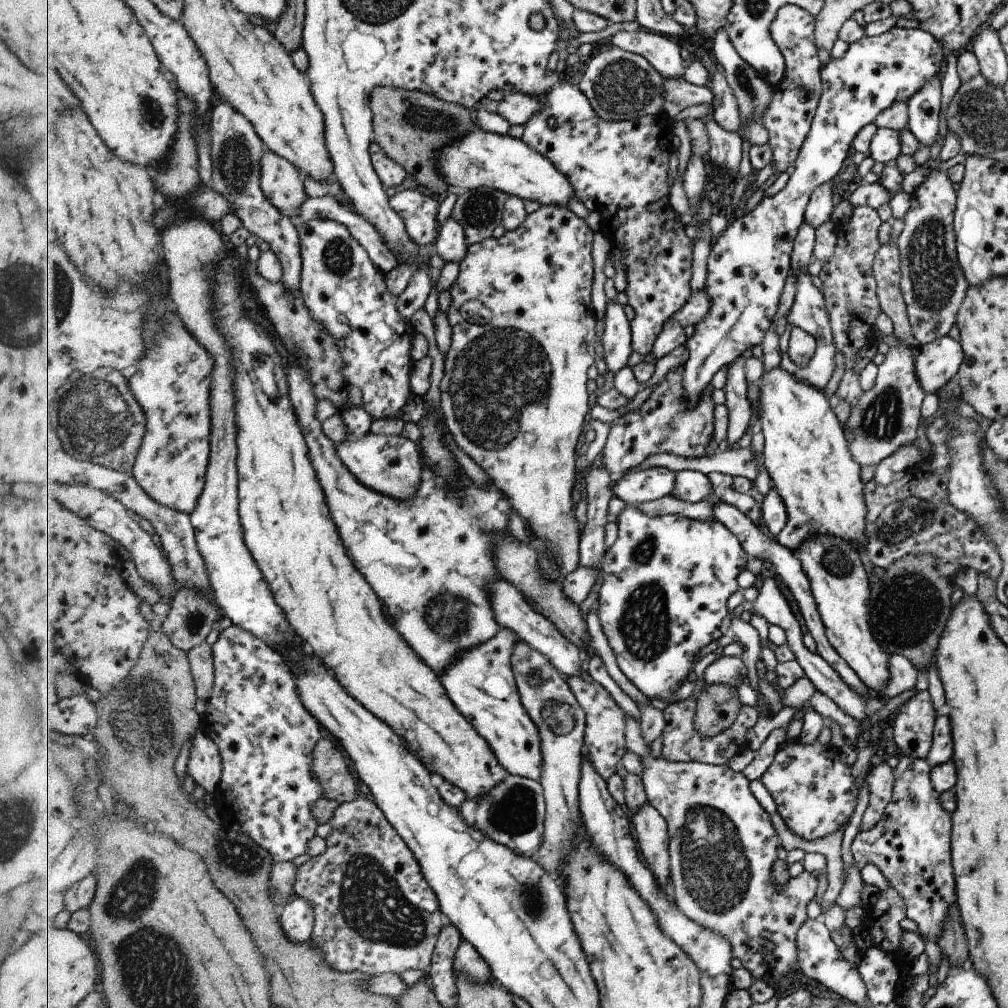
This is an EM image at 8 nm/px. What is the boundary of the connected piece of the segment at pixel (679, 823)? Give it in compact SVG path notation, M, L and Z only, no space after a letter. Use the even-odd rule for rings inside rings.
M628 715L628 730L627 740L629 750L636 753L642 758L645 770L643 779L645 780L645 787L650 799L650 803L654 805L669 822L669 833L671 836L671 878L675 886L675 902L677 905L689 916L692 920L698 921L698 924L705 926L707 929L712 929L714 932L720 933L726 940L729 940L734 947L736 957L742 961L744 968L750 970L757 981L764 981L771 984L777 989L785 982L787 977L800 978L801 974L800 964L801 955L799 952L799 932L806 924L806 906L810 904L810 900L814 900L816 896L816 888L818 882L808 871L804 875L794 877L785 885L779 885L775 881L775 864L779 861L778 852L782 848L782 837L776 826L772 824L772 816L768 810L760 804L760 800L754 796L752 788L750 788L750 779L745 772L737 772L729 765L711 765L710 763L701 763L700 761L671 761L664 755L656 759L652 756L652 748L646 740L643 731L642 722L638 721L636 717Z

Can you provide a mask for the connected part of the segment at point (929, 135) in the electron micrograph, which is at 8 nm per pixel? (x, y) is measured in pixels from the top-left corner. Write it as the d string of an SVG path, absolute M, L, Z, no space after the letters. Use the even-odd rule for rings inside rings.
M942 74L934 75L922 88L919 88L908 100L907 128L926 146L934 144L940 130L938 115L940 112L940 81Z

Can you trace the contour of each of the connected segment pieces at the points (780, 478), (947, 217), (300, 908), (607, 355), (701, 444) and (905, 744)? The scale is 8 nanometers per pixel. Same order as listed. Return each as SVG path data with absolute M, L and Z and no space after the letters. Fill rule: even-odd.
M782 366L765 374L761 391L763 393L760 396L760 406L764 412L759 428L765 435L763 454L766 458L766 468L772 478L773 487L784 497L789 512L788 524L775 538L796 552L814 535L832 535L855 547L855 543L866 546L868 505L865 503L865 484L860 478L862 466L853 459L842 426L832 408L828 406L824 394L805 381L799 381Z
M933 166L926 180L912 194L912 202L904 215L903 231L897 238L897 248L901 258L900 288L904 302L907 304L907 315L912 334L920 344L945 337L950 328L957 322L957 314L967 293L969 284L957 259L953 214L957 203L957 192L946 172Z
M297 896L281 912L282 926L291 941L304 944L312 940L317 916L309 901Z
M617 300L609 304L604 321L601 352L608 364L608 370L614 372L616 376L630 364L635 351L633 321L630 321L626 308L621 306Z
M683 368L672 369L666 378L658 384L650 398L636 411L630 411L622 416L622 424L617 424L611 429L606 446L604 448L605 463L612 474L626 475L643 465L649 458L662 453L678 455L682 458L697 459L709 455L709 447L714 440L714 422L716 422L716 402L712 398L714 387L702 395L699 405L693 405L686 398L685 373Z
M928 691L916 692L891 718L893 739L902 755L925 759L933 741L937 717Z

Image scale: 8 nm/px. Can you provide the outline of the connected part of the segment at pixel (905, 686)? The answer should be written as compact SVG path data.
M890 655L889 671L888 684L881 691L885 700L915 688L917 668L905 656Z

